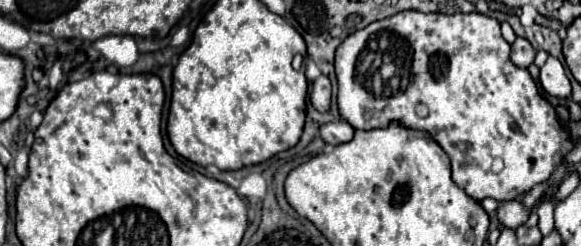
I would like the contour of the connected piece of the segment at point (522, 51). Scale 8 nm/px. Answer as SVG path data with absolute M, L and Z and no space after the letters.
M516 38L516 42L512 44L512 62L520 68L528 68L532 62L534 62L534 56L536 56L536 50L532 48L532 44L526 40L526 38Z

